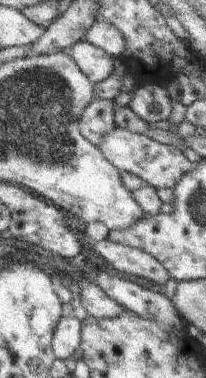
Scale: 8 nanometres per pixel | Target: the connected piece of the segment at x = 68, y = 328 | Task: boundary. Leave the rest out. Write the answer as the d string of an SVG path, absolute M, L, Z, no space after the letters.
M64 317L59 320L52 339L52 350L56 359L71 358L82 340L82 321L76 317Z

